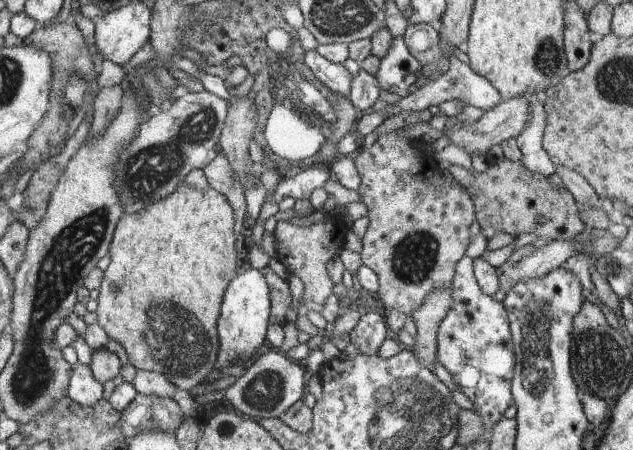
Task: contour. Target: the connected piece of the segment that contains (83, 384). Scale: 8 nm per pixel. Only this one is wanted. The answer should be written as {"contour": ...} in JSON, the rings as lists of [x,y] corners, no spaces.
{"contour":[[[80,362],[74,365],[72,382],[68,384],[67,396],[82,407],[93,406],[103,399],[103,384],[96,379],[90,365]]]}

